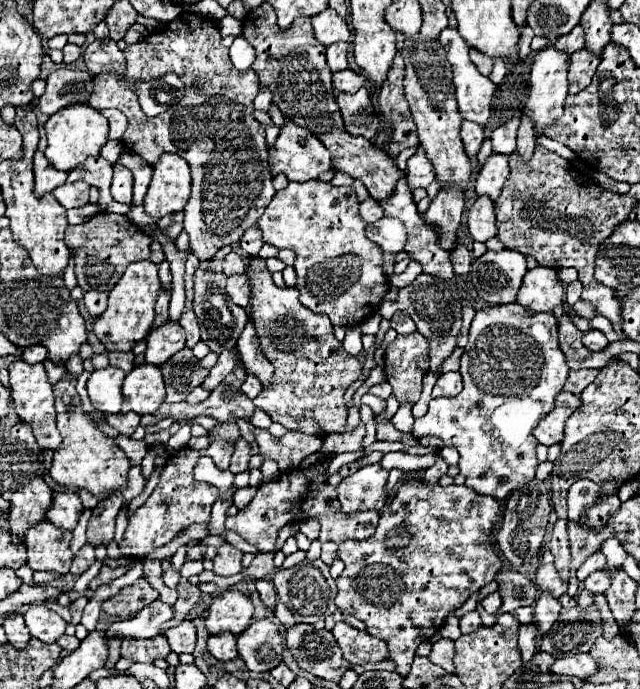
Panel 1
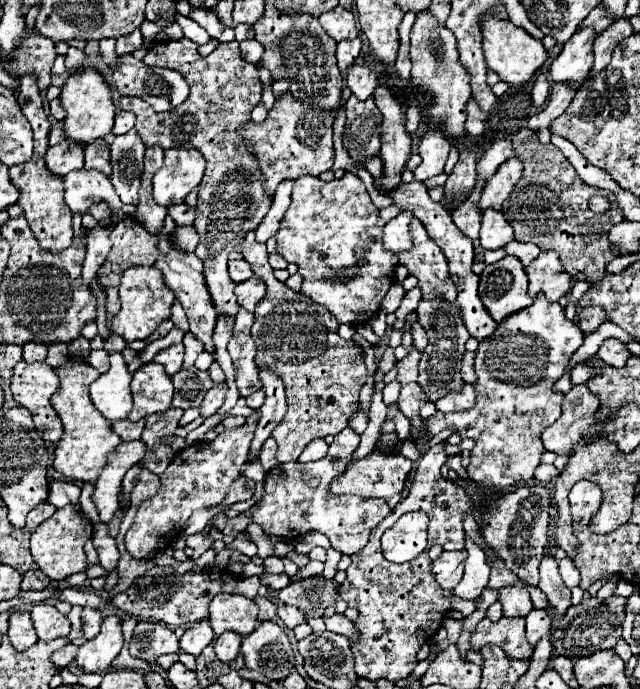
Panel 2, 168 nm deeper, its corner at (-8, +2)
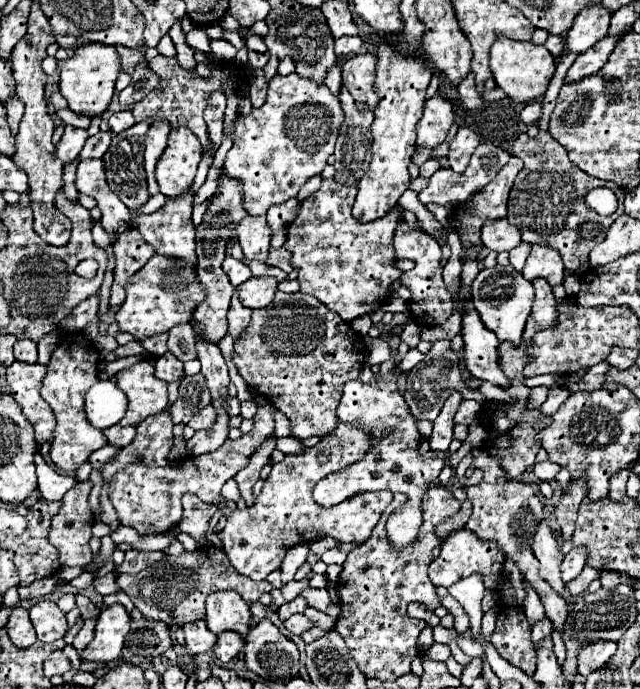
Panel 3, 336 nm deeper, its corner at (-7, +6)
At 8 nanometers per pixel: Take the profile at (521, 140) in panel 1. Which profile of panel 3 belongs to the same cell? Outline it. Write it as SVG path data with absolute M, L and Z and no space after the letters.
M604 37L592 49L578 55L576 61L572 63L572 67L568 69L564 83L576 83L576 81L600 71L604 67L604 63L608 61L608 55L612 53L616 41L618 41L618 37Z

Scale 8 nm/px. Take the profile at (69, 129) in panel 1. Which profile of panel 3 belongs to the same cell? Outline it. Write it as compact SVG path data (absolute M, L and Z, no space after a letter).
M102 43L80 45L74 51L74 55L64 61L60 69L60 93L68 101L68 109L86 117L102 115L112 101L118 71L120 71L120 61L112 45L102 45Z

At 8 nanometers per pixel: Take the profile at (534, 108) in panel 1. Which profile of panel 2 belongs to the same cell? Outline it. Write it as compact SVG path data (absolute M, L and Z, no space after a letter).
M583 27L563 45L563 51L551 63L551 79L555 83L579 83L587 77L593 61L593 41L597 31Z

